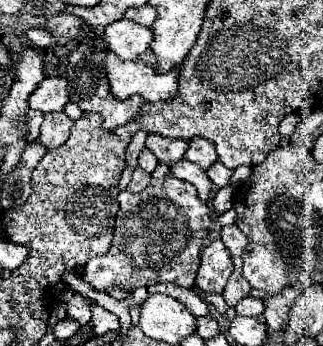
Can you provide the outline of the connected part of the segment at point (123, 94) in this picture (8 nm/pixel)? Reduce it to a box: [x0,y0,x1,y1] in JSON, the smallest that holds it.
[105,49,181,103]

